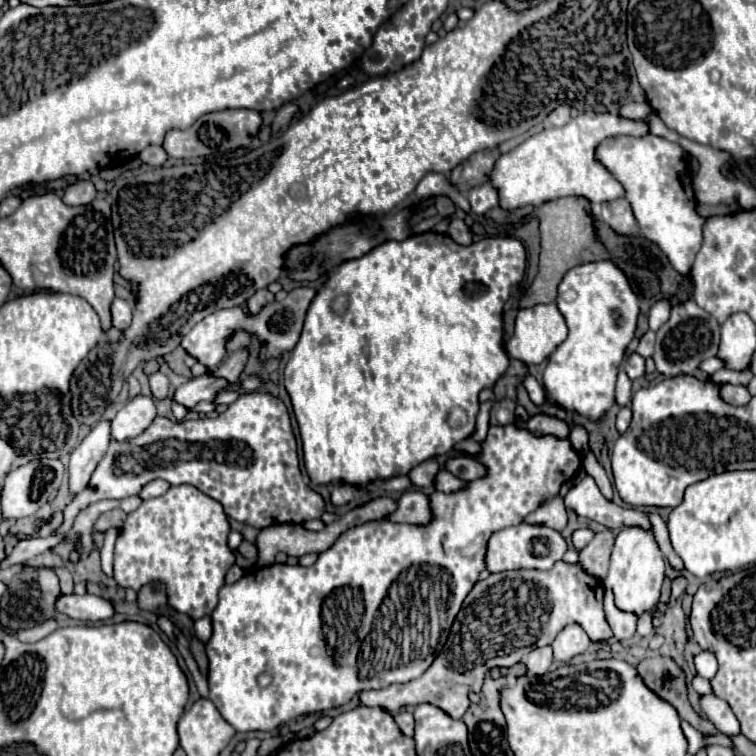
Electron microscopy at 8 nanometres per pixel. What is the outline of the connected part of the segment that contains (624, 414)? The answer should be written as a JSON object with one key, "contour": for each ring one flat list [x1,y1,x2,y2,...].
{"contour":[[622,407,622,409,618,411,618,417,616,417,616,429,618,429,618,433,624,433,624,431,628,429,630,419,632,419,630,407]]}

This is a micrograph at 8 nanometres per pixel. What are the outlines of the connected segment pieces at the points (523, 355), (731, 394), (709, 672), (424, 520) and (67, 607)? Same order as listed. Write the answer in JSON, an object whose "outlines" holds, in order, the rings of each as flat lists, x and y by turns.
{"outlines":[[[556,303,520,309,518,317,516,317,514,337,506,343,506,351,510,357,514,357,526,365,544,363,550,357,550,353,556,349,556,345,560,345,560,341,564,341,566,335,568,335,568,327,566,327,562,313,556,307]],[[724,383,724,385,720,387,720,391,722,391,724,401,728,401,730,405,748,405,750,399,752,399,752,395,748,393,746,387,736,387,736,385]],[[708,651,696,655,696,657,694,657,694,665,696,665,698,675,704,677,704,679,712,679,712,677,716,675,716,671,718,671,718,661,716,661,716,657,714,657,712,653,708,653]],[[418,489,406,491,398,499,398,509,394,515,390,515,390,521,396,523,410,523,410,525,428,525,432,521,432,509,430,509,430,499]],[[62,595,60,601,56,603,56,609,60,613,70,615,72,619,80,619,80,621,106,621,112,619,116,609,114,605,98,595]]]}

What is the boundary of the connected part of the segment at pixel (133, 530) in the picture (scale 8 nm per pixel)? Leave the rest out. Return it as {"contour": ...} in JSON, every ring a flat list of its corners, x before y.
{"contour":[[192,485,170,487,168,493,142,501,142,505,128,515,122,529,124,531,116,539,114,551,114,581,120,587,130,587,138,591,146,583,162,581,166,585,168,605,178,613,188,615,192,621,198,621,216,609,218,591,224,585,224,575,236,561,234,551,230,551,228,547,230,523,224,507,216,499,200,493]]}

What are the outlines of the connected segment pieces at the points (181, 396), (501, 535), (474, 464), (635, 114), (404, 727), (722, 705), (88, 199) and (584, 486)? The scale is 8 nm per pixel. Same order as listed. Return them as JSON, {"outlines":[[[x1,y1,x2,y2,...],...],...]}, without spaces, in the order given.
{"outlines":[[[206,373,202,377,194,377,192,381,180,385,174,399,184,407,194,407,198,401,212,401,218,393,226,389,230,389,230,383,224,377]],[[520,523,520,525,492,533,492,537,488,539,488,545,486,545,484,561,486,561,486,569,490,573,502,573,502,571,514,571,514,569,546,571,556,561,560,561,566,551,568,551,568,545,558,531,548,529,544,525]],[[468,455,452,457,446,467,448,467,448,471,452,471,456,477,460,477,464,481,474,481,474,479,480,479,486,475,486,467]],[[628,103,628,105,622,105,618,115,624,117,624,119,634,119,634,121,640,121,648,115,648,109,650,105,636,105,636,103]],[[402,711,394,719,396,719,396,723,398,723,398,727,404,735,408,735,408,737,414,735,414,717,412,717,410,711]],[[702,695,700,705,702,705,702,713,714,723,714,727,722,735,728,735,728,737,740,735,740,723,726,701,718,699,716,695]],[[78,181,64,191,62,199,66,205,88,205,94,201,94,197,96,197,94,185,90,181]],[[586,475,574,487,570,487,570,491,564,495,564,505,568,509,574,509,580,517,594,519,606,525,608,529,624,529,624,527,640,527,646,531,652,529,652,523,644,511,624,509,614,505,612,501,606,501,590,475]]]}

